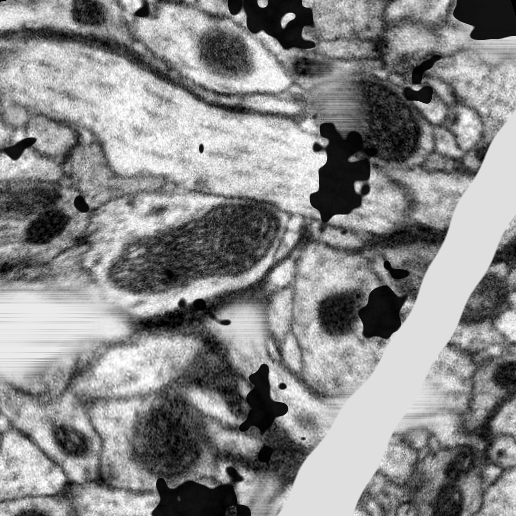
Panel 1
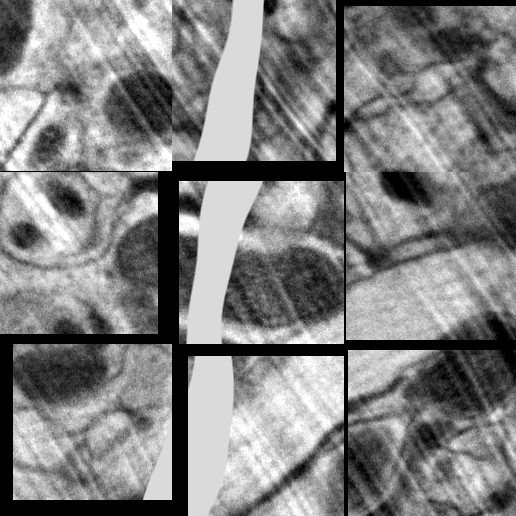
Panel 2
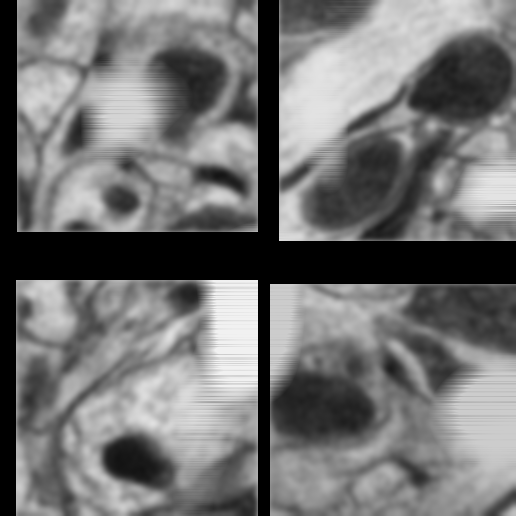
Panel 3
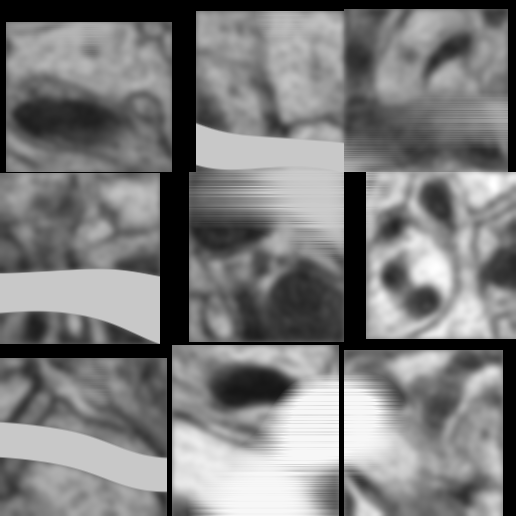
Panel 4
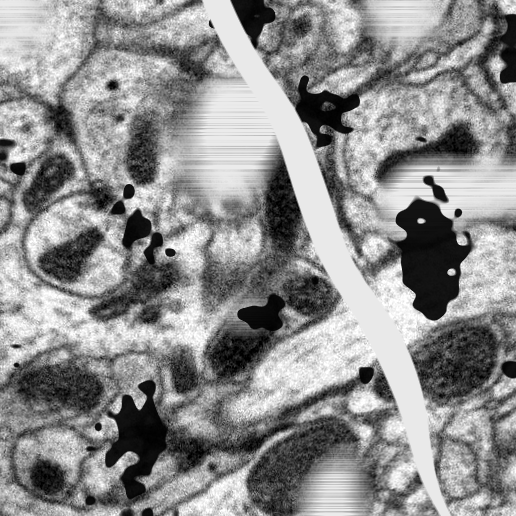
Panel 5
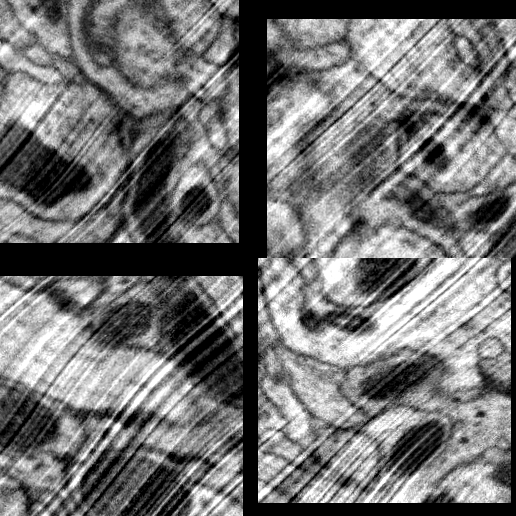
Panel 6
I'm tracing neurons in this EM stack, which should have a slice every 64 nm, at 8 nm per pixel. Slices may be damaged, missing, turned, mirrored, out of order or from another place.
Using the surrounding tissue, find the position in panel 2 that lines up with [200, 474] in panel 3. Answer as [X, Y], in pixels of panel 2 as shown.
[478, 197]

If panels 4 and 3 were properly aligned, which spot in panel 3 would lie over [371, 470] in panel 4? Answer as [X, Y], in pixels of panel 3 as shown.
[287, 159]

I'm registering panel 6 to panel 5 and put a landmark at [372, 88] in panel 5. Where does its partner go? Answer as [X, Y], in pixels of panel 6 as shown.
[97, 88]

